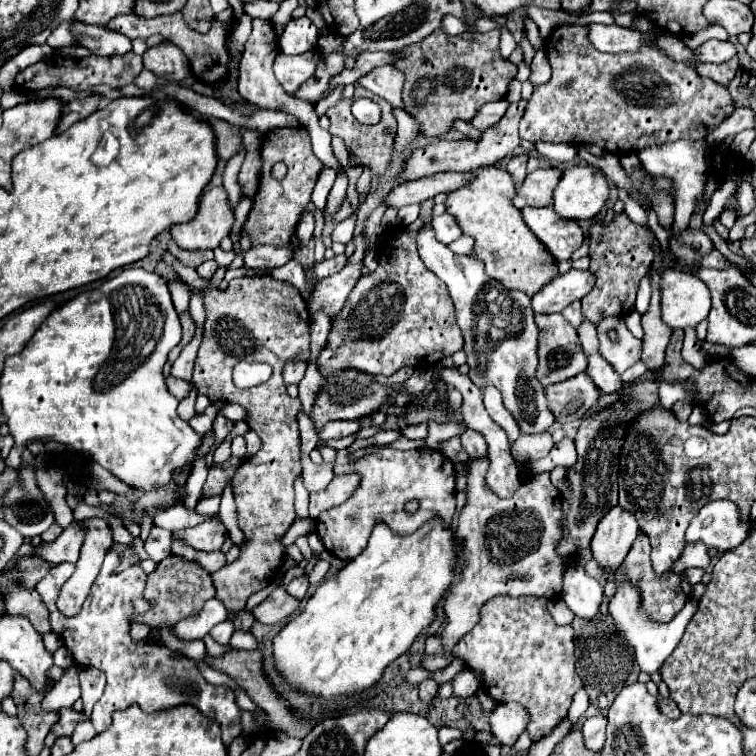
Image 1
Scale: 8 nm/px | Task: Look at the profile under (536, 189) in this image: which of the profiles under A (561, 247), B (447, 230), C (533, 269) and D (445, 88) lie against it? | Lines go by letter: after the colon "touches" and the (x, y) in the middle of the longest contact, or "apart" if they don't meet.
A: touches (536, 206)
B: apart
C: touches (513, 203)
D: apart

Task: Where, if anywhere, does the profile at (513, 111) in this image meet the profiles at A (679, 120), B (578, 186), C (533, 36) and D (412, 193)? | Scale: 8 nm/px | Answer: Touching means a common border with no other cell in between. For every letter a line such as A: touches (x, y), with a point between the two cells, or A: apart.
A: touches (521, 119)
B: apart
C: apart
D: touches (437, 172)

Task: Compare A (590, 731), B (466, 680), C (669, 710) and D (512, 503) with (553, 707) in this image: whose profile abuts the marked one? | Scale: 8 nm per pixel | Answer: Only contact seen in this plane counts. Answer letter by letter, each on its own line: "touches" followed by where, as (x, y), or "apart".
A: apart
B: touches (477, 674)
C: apart
D: touches (491, 599)

